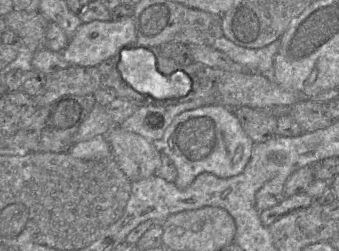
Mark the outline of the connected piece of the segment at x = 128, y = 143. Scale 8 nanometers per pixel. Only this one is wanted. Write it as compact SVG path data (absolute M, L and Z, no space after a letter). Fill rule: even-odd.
M113 126L106 137L112 157L132 182L154 176L161 166L161 151L157 143L120 126Z

